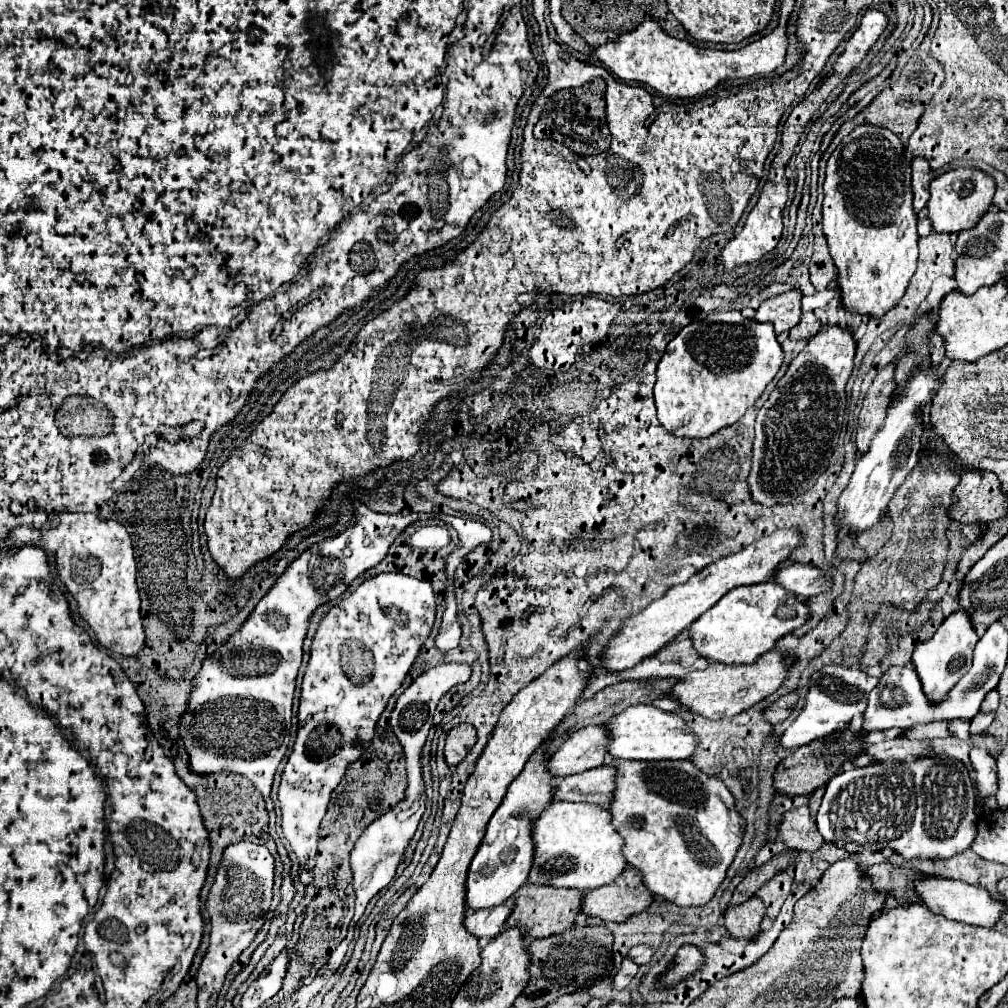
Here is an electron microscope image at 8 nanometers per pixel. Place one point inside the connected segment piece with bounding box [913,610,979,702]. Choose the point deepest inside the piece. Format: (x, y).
(940, 662)

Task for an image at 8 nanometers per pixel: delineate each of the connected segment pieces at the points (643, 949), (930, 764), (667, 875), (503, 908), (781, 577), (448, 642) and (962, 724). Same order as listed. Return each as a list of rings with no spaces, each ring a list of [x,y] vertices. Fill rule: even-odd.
[[[635,946],[635,948],[631,948],[629,956],[635,958],[637,964],[649,964],[651,958],[653,958],[653,948],[649,948],[649,946]]]
[[[949,756],[871,764],[865,768],[855,766],[837,774],[837,778],[833,778],[833,782],[829,782],[825,788],[825,796],[817,812],[817,828],[827,842],[843,848],[849,854],[895,850],[905,858],[949,858],[961,850],[967,850],[975,838],[975,788],[965,764]]]
[[[613,760],[613,764],[617,766],[619,774],[617,774],[617,790],[615,790],[615,798],[609,804],[611,816],[613,816],[613,826],[617,826],[617,830],[621,830],[623,838],[625,838],[625,846],[623,846],[623,854],[627,858],[627,862],[631,866],[635,866],[637,870],[641,870],[643,874],[643,882],[649,888],[651,894],[657,894],[663,900],[675,902],[677,906],[703,906],[707,904],[717,888],[723,884],[727,868],[731,866],[731,862],[735,860],[735,854],[743,842],[743,832],[745,832],[745,820],[741,818],[741,814],[735,810],[735,798],[733,794],[727,790],[727,786],[715,778],[715,776],[707,776],[705,772],[701,772],[691,760],[685,762],[621,762],[621,760]]]
[[[509,900],[509,902],[501,904],[501,906],[469,912],[467,918],[465,918],[465,926],[477,938],[497,936],[503,930],[503,924],[509,918],[511,910],[513,910],[513,900]]]
[[[793,562],[785,568],[781,568],[777,572],[775,580],[781,586],[785,586],[785,590],[789,590],[805,600],[811,596],[817,596],[821,592],[827,592],[833,586],[833,580],[829,576],[825,576],[825,572],[821,568],[811,566],[811,564],[799,564],[799,562]]]
[[[449,608],[449,610],[443,612],[441,632],[439,632],[437,640],[435,640],[435,642],[437,642],[437,648],[443,650],[443,652],[459,646],[459,640],[461,640],[463,630],[461,630],[461,624],[459,624],[459,620],[457,620],[457,612],[459,612],[459,610],[455,610],[455,608]]]
[[[955,719],[949,722],[948,729],[954,737],[962,737],[969,735],[970,721],[963,719]]]

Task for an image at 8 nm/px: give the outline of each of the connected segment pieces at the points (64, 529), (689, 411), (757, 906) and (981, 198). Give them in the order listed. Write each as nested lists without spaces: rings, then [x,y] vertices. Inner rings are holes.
[[[61,514],[55,528],[41,532],[41,536],[37,538],[37,546],[57,556],[59,576],[69,592],[75,596],[79,604],[79,614],[93,628],[99,644],[121,656],[137,656],[145,648],[145,632],[141,624],[139,588],[135,582],[137,568],[133,558],[133,544],[125,526],[115,520],[101,520],[95,514]]]
[[[719,312],[709,316],[707,320],[693,322],[685,326],[669,344],[657,366],[657,382],[655,382],[655,404],[659,422],[663,428],[675,436],[683,438],[709,438],[741,420],[741,416],[751,408],[767,384],[775,378],[777,370],[783,364],[783,350],[775,338],[773,326],[761,324],[755,320],[747,320],[741,312]]]
[[[753,896],[745,904],[739,904],[735,908],[727,908],[723,914],[723,924],[727,932],[733,938],[757,938],[761,932],[761,922],[765,918],[765,906],[761,898]]]
[[[955,168],[937,176],[931,182],[931,198],[927,202],[929,220],[933,222],[933,230],[937,232],[961,232],[975,228],[981,216],[989,210],[995,194],[995,178],[977,170],[977,168]]]

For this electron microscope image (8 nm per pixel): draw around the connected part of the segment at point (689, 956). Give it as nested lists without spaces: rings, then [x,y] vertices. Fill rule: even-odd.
[[[685,944],[685,946],[681,946],[681,950],[679,950],[679,954],[675,958],[673,968],[661,978],[661,982],[671,986],[671,984],[687,978],[691,972],[695,972],[703,964],[705,964],[705,956],[701,954],[701,950],[691,946],[691,944]]]

